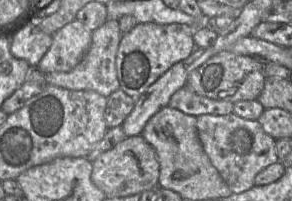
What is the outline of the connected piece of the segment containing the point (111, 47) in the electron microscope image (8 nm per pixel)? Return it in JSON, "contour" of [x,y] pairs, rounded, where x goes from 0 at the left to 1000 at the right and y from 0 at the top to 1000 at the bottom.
{"contour":[[[363,100],[315,154],[312,219],[281,299],[236,358],[175,358],[158,373],[164,418],[236,448],[315,448],[360,483],[411,438],[397,348],[397,269],[414,194],[404,104]]]}

